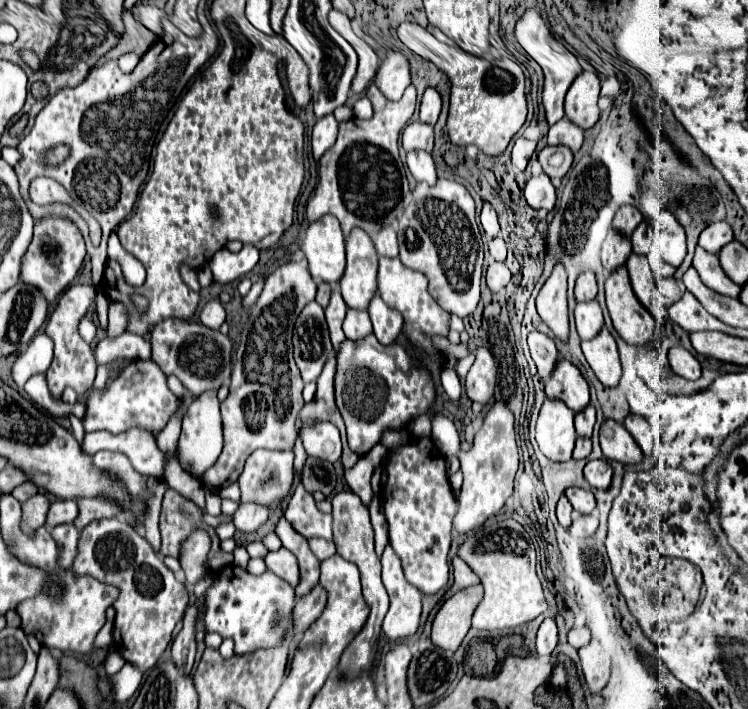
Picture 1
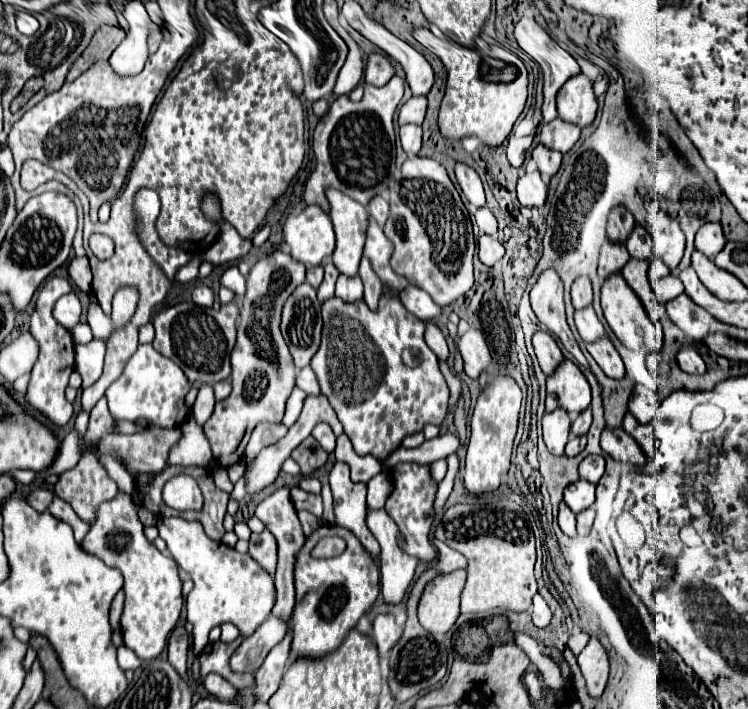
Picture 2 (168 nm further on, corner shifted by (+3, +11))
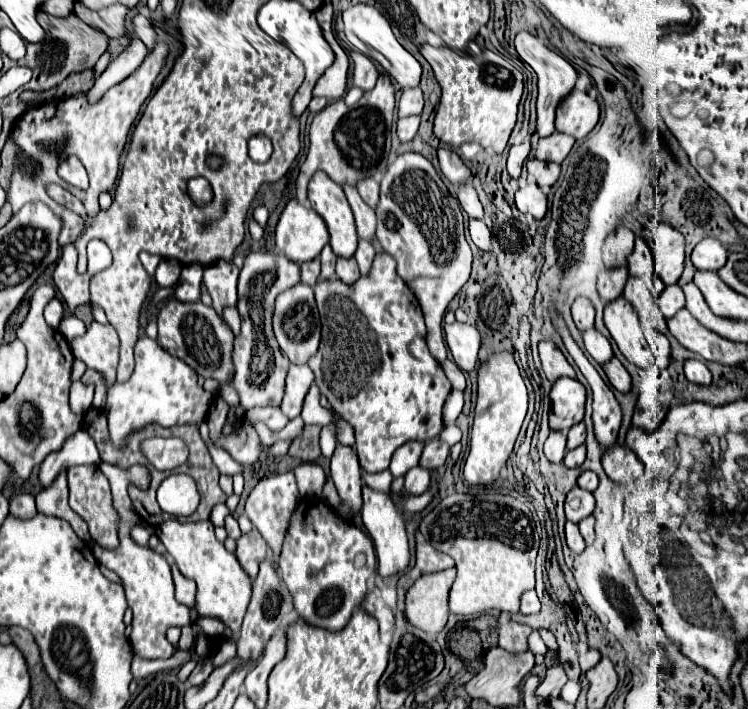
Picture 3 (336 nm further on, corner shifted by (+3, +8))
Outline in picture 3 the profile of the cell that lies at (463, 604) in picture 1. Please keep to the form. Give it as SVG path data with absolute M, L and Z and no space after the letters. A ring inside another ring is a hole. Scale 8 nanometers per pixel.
M455 568L425 574L409 588L405 616L413 626L429 634L439 634L445 628L449 620L449 590L455 576Z

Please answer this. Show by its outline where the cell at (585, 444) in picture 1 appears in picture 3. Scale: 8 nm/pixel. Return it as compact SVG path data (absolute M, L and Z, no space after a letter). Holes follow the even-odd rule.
M585 444L569 450L567 456L565 456L565 460L563 460L563 464L565 464L567 468L577 468L577 466L583 464L583 460L585 460Z

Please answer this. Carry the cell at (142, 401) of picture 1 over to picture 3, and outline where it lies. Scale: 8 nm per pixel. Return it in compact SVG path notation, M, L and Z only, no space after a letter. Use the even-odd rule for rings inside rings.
M141 336L135 346L135 370L125 384L113 384L109 388L103 412L109 420L113 444L121 446L131 430L141 430L149 422L157 422L165 428L177 424L199 424L205 420L209 404L211 394L197 384L197 374L167 350L161 350L155 340Z

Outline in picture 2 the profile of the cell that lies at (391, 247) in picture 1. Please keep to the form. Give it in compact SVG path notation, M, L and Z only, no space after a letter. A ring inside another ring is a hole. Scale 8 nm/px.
M381 195L373 197L373 201L369 201L367 209L369 209L369 213L375 217L375 221L383 227L385 221L387 221L387 217L389 217L389 203L385 201L385 197L381 197Z

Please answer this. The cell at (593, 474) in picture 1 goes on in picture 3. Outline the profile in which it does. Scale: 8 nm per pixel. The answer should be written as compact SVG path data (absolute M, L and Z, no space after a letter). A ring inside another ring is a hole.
M587 470L587 472L581 472L581 476L579 476L577 484L579 484L579 488L593 492L593 490L597 488L597 484L599 484L599 478L597 478L597 474L595 474L595 472Z

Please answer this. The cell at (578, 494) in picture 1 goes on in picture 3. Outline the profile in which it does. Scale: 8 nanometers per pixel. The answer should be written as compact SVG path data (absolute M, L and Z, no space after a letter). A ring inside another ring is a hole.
M575 486L575 488L569 492L567 500L565 500L567 520L573 520L575 524L577 524L579 520L587 518L587 516L593 512L593 508L595 508L595 498L593 498L593 494L591 494L589 490L581 492L579 486Z

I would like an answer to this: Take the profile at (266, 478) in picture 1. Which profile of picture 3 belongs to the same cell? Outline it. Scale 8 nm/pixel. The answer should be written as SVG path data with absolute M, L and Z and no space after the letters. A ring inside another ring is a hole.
M251 408L247 412L247 418L251 422L263 422L273 432L283 430L285 424L289 422L289 418L281 412L281 408Z

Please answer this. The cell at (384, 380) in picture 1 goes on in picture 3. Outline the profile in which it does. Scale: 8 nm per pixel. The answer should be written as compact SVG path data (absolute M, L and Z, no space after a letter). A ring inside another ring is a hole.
M377 254L369 276L359 278L353 286L341 284L341 280L319 280L315 286L315 300L323 334L317 354L309 360L309 368L315 374L315 384L319 386L321 394L327 396L333 410L353 426L355 452L361 468L367 472L381 472L389 466L393 452L405 442L429 442L439 436L443 430L441 408L451 392L451 382L447 380L441 364L427 350L421 308L413 292L397 276L395 260L389 254ZM335 382L341 382L341 390L335 390ZM343 382L347 386L343 386Z

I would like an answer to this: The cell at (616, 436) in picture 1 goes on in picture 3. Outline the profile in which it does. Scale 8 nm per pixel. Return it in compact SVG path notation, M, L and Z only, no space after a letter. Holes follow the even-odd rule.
M615 444L605 450L607 452L603 452L603 468L611 480L629 484L643 474L643 462L629 446Z

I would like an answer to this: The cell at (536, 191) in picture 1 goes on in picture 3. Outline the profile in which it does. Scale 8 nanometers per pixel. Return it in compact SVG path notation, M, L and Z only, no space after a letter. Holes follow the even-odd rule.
M527 180L525 184L521 184L521 188L515 194L515 204L523 214L531 214L533 218L539 218L539 220L547 212L547 198L533 180Z

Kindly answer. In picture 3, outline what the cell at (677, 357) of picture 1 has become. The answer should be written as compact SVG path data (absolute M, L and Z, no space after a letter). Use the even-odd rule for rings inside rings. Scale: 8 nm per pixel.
M685 360L685 376L693 384L711 384L711 372L709 368L699 360Z

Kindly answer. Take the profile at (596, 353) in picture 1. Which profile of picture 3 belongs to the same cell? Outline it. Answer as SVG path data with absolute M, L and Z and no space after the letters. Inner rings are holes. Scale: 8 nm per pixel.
M615 356L607 364L603 364L603 372L607 374L607 378L609 378L613 388L617 388L619 392L629 392L631 376L629 376L629 372L623 368L623 364Z

